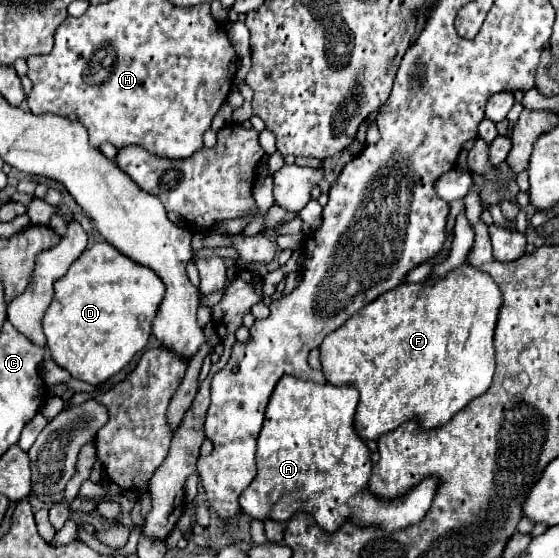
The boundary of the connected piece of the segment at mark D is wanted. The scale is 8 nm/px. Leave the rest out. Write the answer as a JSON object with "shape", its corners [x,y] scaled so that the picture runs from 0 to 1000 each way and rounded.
{"shape":[[[175,434],[125,477],[122,491],[97,509],[97,534],[79,559],[75,588],[86,606],[86,627],[93,645],[125,667],[129,677],[157,688],[182,688],[215,667],[243,631],[250,631],[268,606],[272,570],[293,534],[290,502],[261,477],[243,473],[193,434]]]}

